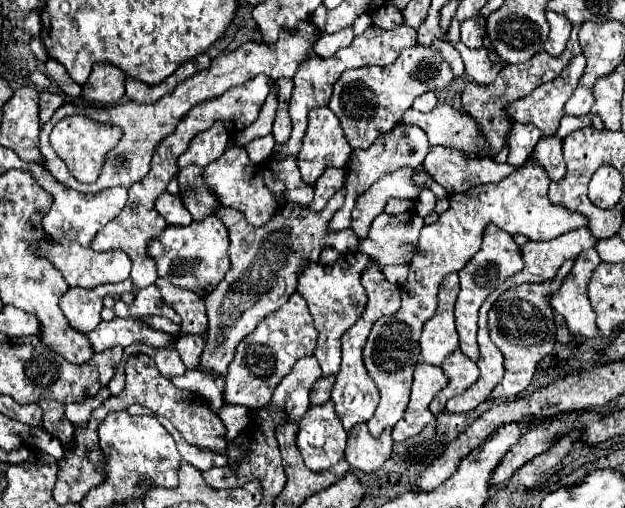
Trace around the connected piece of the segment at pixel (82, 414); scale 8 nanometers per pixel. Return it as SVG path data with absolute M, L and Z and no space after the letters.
M102 388L102 390L98 390L98 394L94 394L94 398L86 398L86 402L66 404L66 418L68 418L74 426L86 426L92 410L94 410L96 406L100 406L108 396L110 396L108 388Z

